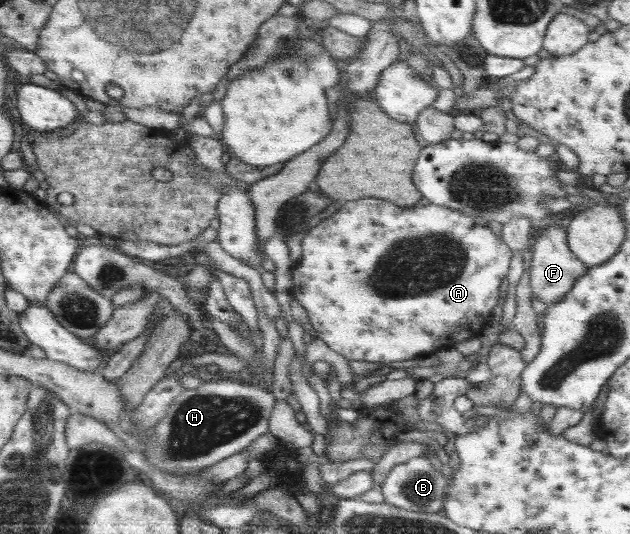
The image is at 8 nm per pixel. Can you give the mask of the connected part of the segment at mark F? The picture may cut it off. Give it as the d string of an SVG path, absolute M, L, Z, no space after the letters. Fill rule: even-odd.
M559 222L551 223L539 238L533 239L531 256L526 261L534 298L549 306L561 302L563 297L573 288L575 281L587 273L588 268L571 252L567 244L566 228L560 226Z

